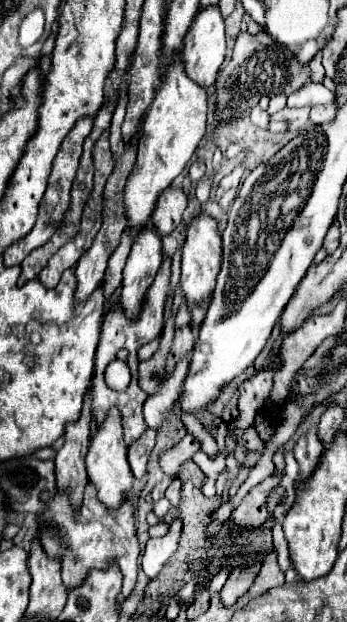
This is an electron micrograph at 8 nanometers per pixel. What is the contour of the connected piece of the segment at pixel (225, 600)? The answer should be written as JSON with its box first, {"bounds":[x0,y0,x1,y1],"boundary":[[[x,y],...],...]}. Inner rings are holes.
{"bounds":[220,568,258,606],"boundary":[[[256,568],[254,570],[234,570],[234,574],[230,574],[224,588],[220,590],[222,604],[224,606],[234,606],[234,602],[252,586],[256,574],[258,574]]]}

